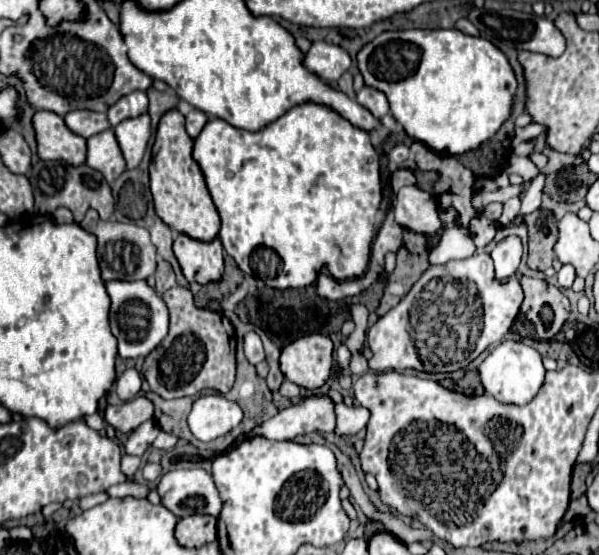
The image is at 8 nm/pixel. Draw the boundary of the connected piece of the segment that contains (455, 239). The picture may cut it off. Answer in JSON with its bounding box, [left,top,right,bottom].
[429,209,477,265]

